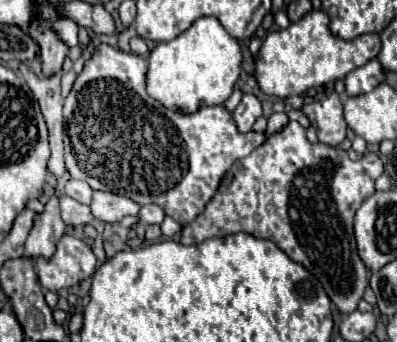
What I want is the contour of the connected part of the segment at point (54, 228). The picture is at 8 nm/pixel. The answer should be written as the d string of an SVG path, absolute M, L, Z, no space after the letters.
M51 195L45 209L35 215L33 227L25 241L27 257L51 257L55 253L55 243L65 233L65 223L59 215L59 197Z

